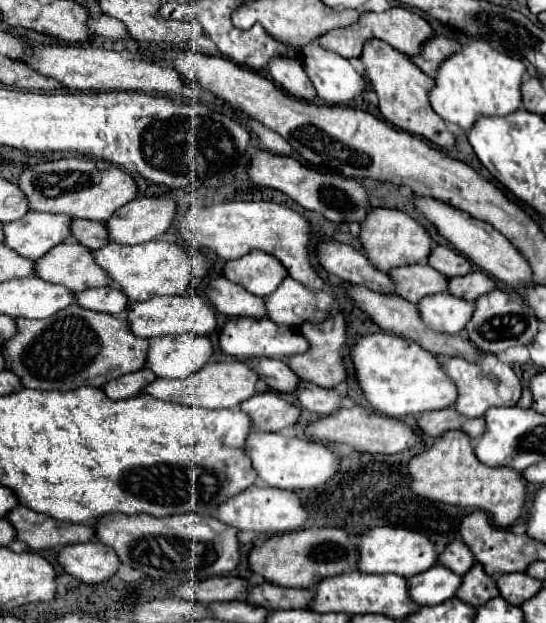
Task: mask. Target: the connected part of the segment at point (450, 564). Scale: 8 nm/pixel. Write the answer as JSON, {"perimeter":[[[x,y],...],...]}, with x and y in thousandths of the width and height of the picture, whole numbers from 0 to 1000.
{"perimeter":[[[833,867],[826,870],[815,886],[804,892],[804,902],[819,912],[826,912],[833,921],[848,925],[852,918],[859,918],[859,912],[870,905],[866,899],[866,886],[859,886],[859,880],[852,880],[852,870]]]}

